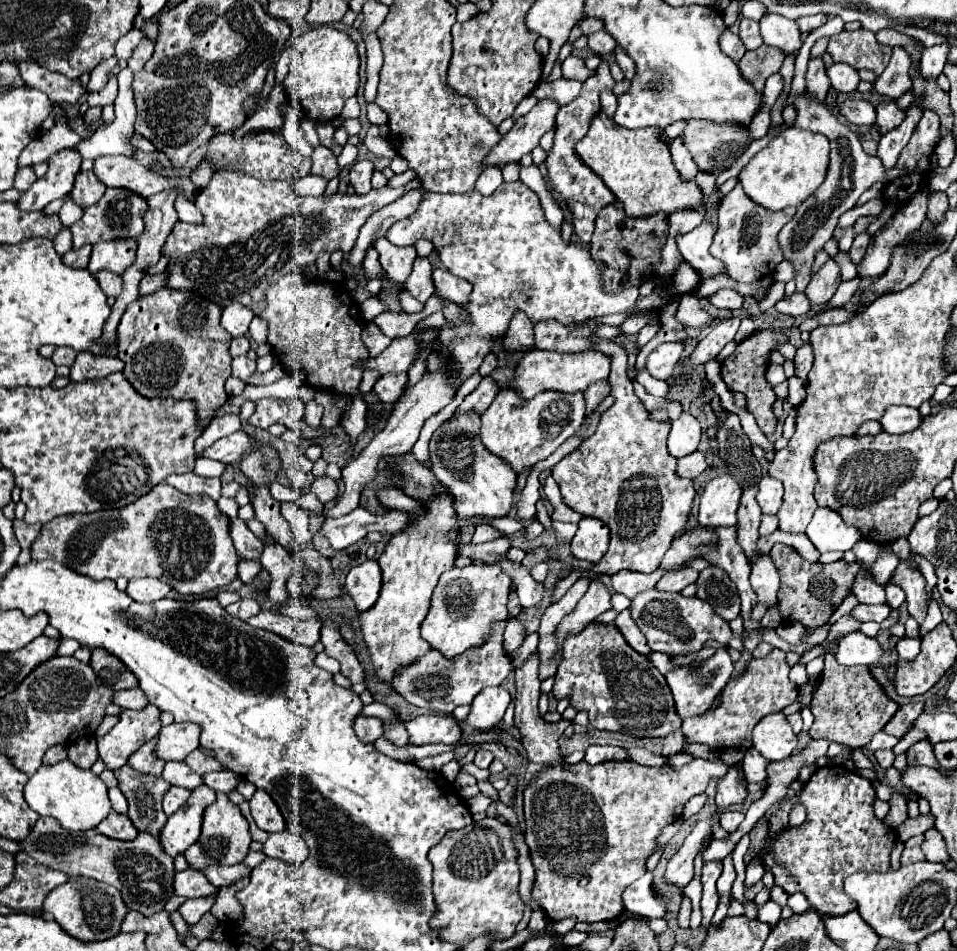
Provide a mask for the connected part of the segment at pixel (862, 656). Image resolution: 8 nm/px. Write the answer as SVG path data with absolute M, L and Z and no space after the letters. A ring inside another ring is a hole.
M852 632L840 640L834 656L842 666L870 666L882 656L882 648L874 638L868 638L862 632Z

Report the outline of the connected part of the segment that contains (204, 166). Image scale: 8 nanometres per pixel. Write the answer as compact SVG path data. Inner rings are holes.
M202 162L198 168L194 168L190 180L194 182L194 186L196 186L198 190L206 190L206 186L208 186L212 174L214 174L214 172L210 170L210 162Z

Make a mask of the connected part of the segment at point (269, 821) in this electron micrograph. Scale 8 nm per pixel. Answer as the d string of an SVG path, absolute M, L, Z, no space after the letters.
M256 790L256 794L250 800L250 808L252 808L252 816L254 822L260 830L264 832L280 832L286 828L286 822L280 814L280 810L276 808L276 804L268 798L266 792Z

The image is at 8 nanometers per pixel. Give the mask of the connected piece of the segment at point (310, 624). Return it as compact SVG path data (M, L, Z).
M260 610L260 614L256 614L248 620L248 624L254 628L274 632L286 640L292 640L294 644L312 648L320 640L322 620L320 618L298 620L298 618L290 618L290 616L272 612L272 610Z

